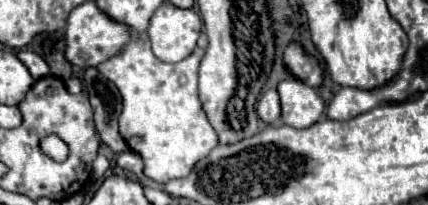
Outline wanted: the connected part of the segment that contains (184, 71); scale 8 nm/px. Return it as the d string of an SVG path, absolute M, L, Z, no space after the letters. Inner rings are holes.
M139 32L137 40L133 38L121 56L109 58L97 66L123 96L123 112L119 118L121 136L129 148L143 158L145 176L159 184L189 176L195 164L217 146L217 134L205 120L197 98L197 72L203 54L201 48L195 48L191 56L177 64L161 62L153 56L147 34Z

